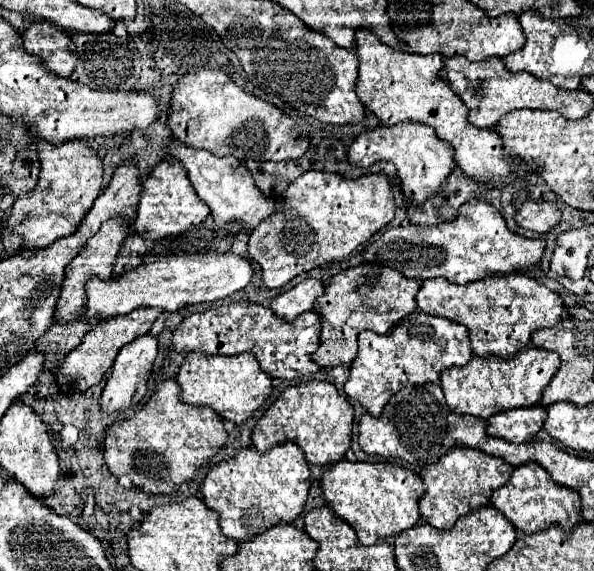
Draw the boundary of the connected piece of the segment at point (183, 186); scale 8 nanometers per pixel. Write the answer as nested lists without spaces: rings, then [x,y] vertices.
[[[162,159],[148,173],[142,187],[144,189],[142,189],[142,197],[140,197],[140,205],[138,205],[138,215],[134,221],[134,231],[148,245],[152,245],[160,239],[166,239],[166,237],[178,237],[178,235],[184,235],[186,231],[194,231],[208,219],[210,209],[206,207],[204,201],[200,201],[192,183],[188,181],[186,169],[182,169],[182,163],[176,159],[172,159],[172,161]]]

